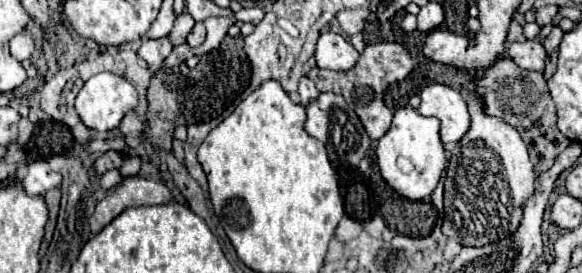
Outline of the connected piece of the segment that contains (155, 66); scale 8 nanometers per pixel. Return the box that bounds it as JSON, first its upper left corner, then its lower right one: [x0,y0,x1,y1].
[138,35,174,71]

